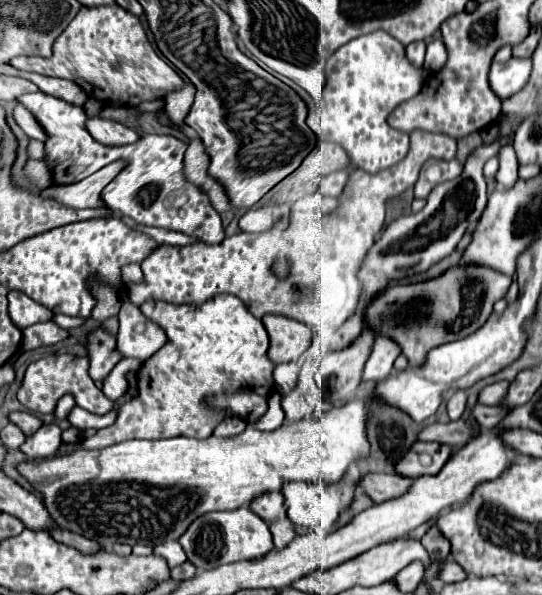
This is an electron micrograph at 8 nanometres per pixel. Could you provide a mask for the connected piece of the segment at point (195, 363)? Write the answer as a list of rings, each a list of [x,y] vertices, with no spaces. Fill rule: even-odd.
[[[218,294],[200,306],[176,306],[148,300],[140,304],[140,310],[164,328],[168,344],[142,364],[138,372],[138,396],[118,408],[116,422],[74,446],[62,444],[60,454],[80,448],[106,448],[134,438],[208,438],[224,416],[208,410],[202,404],[204,396],[220,392],[232,394],[238,390],[256,390],[258,394],[268,396],[274,390],[274,364],[268,358],[268,332],[262,320],[254,318],[240,298]]]

